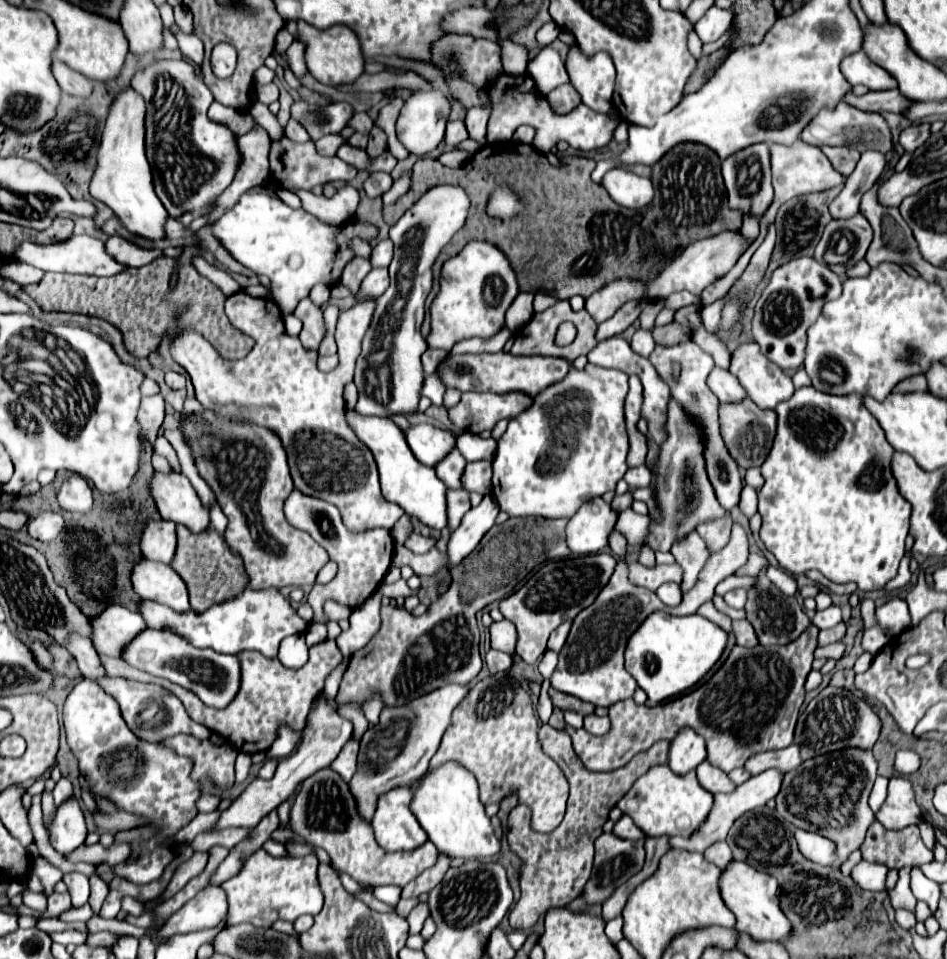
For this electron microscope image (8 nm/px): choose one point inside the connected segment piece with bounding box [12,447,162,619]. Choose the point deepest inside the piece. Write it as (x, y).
(93, 560)

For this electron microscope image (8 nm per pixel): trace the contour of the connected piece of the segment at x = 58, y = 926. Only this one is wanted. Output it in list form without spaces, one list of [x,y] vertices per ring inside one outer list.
[[[42,919],[42,921],[36,923],[36,927],[40,931],[46,931],[46,933],[64,931],[64,929],[80,929],[80,931],[86,931],[86,925],[84,923],[64,923],[60,919]]]

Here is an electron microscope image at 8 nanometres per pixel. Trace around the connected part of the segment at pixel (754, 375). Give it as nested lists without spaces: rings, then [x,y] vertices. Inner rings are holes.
[[[742,343],[732,353],[730,373],[738,377],[748,397],[760,409],[774,409],[794,393],[792,379],[778,365],[762,357],[758,343]]]

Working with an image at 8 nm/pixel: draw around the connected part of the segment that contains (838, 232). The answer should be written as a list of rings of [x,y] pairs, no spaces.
[[[862,213],[850,217],[850,219],[832,219],[824,233],[822,233],[822,239],[816,247],[816,253],[814,253],[814,259],[816,261],[822,261],[824,259],[824,241],[838,241],[840,237],[846,237],[850,243],[852,243],[852,255],[850,259],[844,263],[842,267],[842,273],[846,267],[854,265],[856,261],[860,261],[870,243],[872,243],[872,229],[870,229],[870,223],[866,221],[866,217],[862,217]]]

